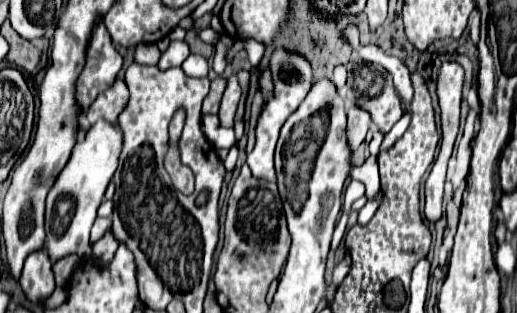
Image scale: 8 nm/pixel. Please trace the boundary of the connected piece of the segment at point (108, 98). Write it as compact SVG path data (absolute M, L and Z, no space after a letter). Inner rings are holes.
M117 78L105 92L101 92L97 96L97 100L89 106L87 110L87 120L89 124L97 122L99 118L105 118L113 124L117 124L117 116L119 110L123 108L123 104L127 104L127 86L125 82Z

